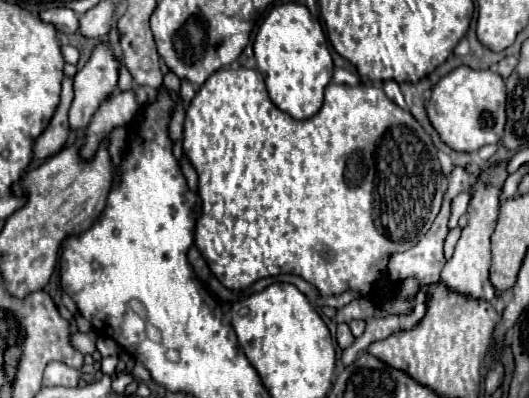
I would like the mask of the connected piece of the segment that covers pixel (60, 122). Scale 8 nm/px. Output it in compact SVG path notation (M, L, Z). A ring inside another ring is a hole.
M64 77L62 81L62 99L60 99L60 105L50 121L50 125L46 127L46 131L42 133L42 137L34 143L34 157L36 159L46 159L54 153L58 153L66 139L68 139L68 133L70 133L70 125L68 125L68 109L70 109L70 103L74 99L74 87L72 87L72 79L70 77Z

